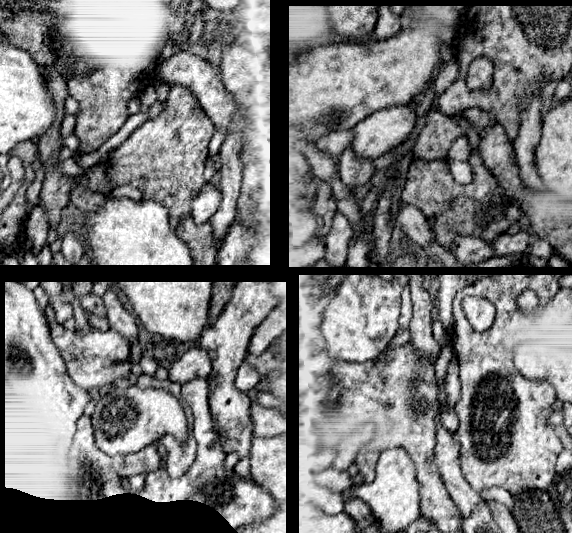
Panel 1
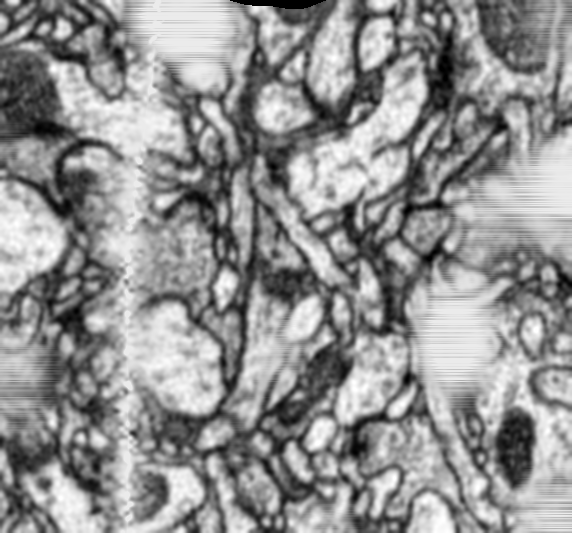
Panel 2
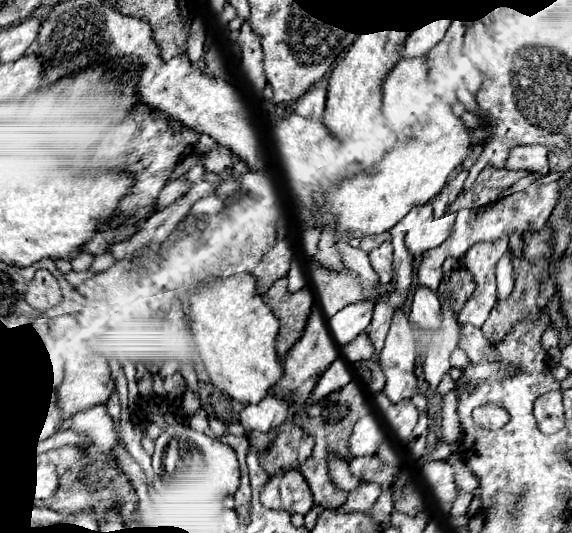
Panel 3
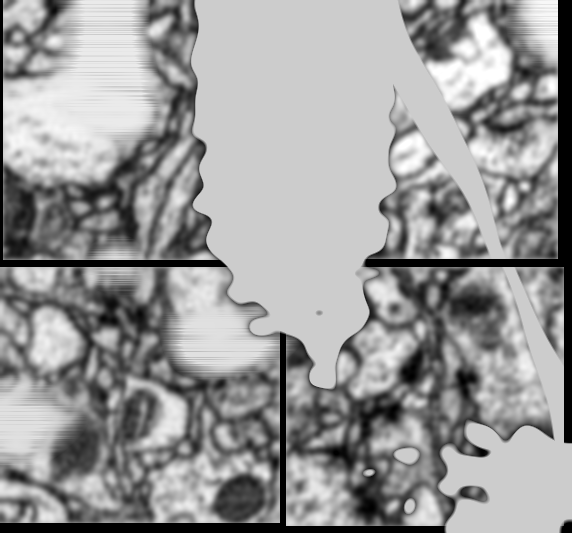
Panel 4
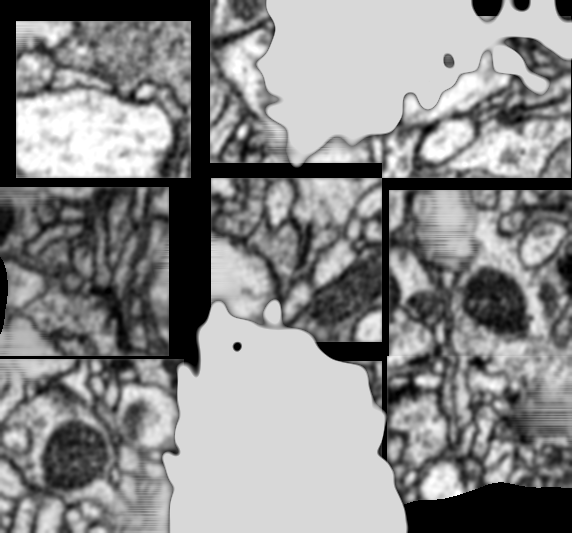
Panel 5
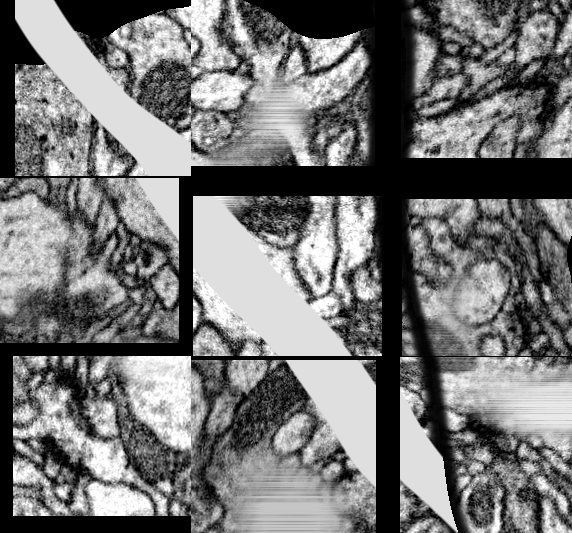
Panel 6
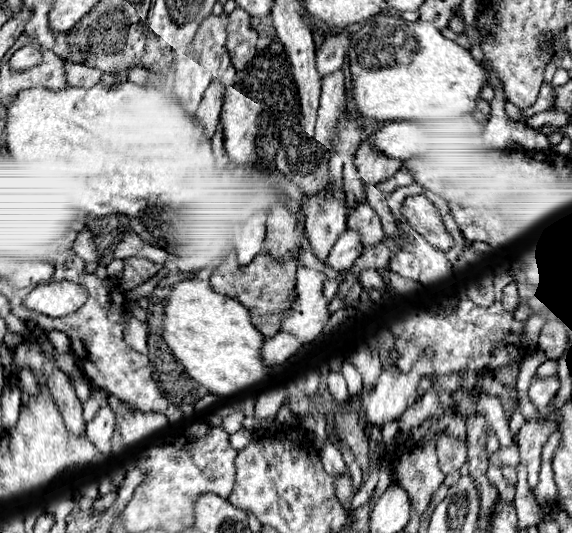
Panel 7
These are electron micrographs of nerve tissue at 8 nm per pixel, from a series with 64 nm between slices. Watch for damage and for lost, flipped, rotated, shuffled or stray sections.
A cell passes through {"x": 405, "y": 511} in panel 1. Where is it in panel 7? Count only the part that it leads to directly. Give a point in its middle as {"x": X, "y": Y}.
{"x": 392, "y": 514}

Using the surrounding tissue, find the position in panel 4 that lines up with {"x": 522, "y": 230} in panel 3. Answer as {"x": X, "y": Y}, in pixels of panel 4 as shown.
{"x": 521, "y": 171}

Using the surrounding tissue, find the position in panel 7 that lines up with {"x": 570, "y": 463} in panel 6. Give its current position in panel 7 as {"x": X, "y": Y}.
{"x": 536, "y": 487}

